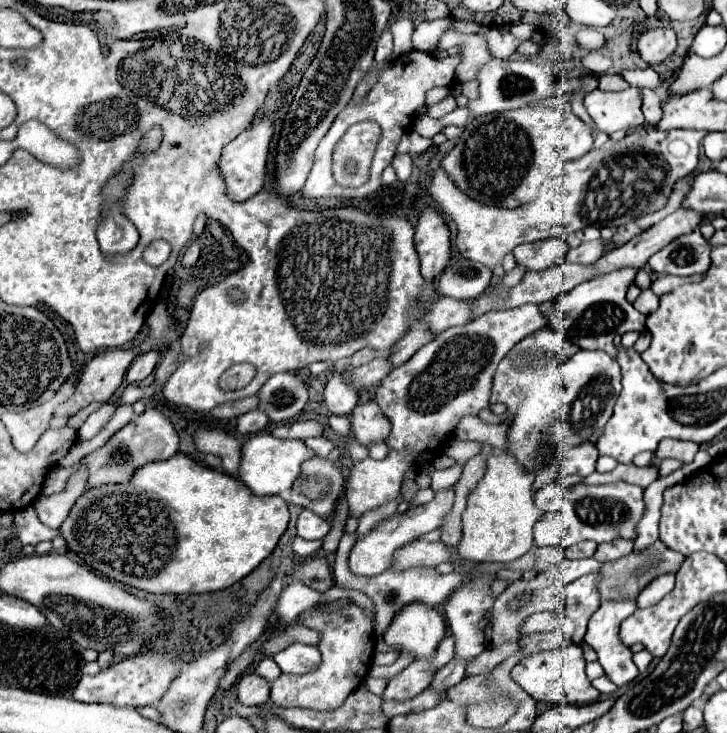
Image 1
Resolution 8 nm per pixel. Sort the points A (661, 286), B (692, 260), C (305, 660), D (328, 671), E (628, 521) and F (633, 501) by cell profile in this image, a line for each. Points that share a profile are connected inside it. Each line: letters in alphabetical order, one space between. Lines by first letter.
A
B
C
D
E F

